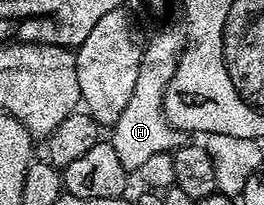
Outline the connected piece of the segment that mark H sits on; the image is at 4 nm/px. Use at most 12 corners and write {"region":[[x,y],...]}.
{"region":[[160,31],[122,117],[111,128],[118,161],[136,173],[181,146],[164,94],[186,35]]}

